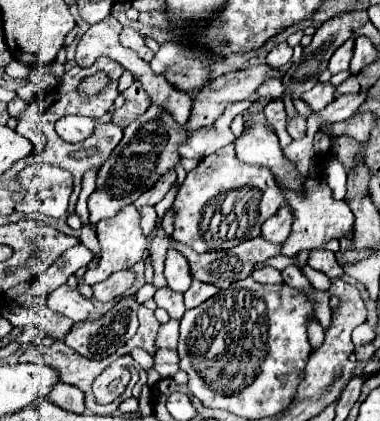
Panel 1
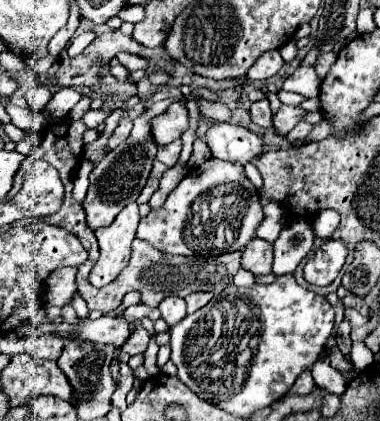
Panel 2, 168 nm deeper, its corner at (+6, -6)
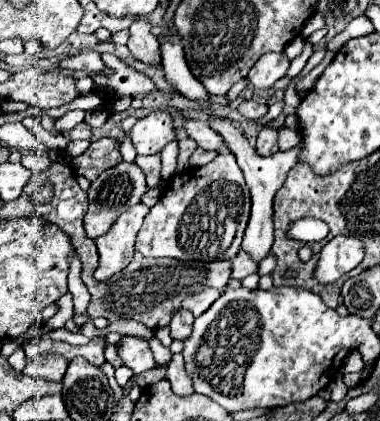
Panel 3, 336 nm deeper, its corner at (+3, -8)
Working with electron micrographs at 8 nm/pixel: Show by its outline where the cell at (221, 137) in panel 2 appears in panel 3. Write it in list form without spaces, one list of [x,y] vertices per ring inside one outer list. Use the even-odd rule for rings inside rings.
[[[185,118],[185,124],[183,124],[187,136],[191,140],[197,142],[199,148],[203,150],[217,150],[223,146],[223,138],[209,128],[207,122],[199,122],[199,120],[193,120],[193,118]]]

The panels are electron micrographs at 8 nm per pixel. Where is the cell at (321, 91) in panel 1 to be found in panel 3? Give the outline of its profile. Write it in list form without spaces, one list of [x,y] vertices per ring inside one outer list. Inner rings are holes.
[[[263,126],[263,130],[259,132],[257,144],[255,144],[255,152],[259,152],[259,156],[271,156],[277,152],[277,130]]]

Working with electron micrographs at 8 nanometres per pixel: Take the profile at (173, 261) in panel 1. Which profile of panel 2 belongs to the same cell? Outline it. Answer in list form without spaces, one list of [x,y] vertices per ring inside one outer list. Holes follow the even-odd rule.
[[[172,294],[168,298],[164,298],[158,308],[160,308],[162,318],[166,320],[168,326],[178,324],[186,316],[186,302],[184,302],[184,298],[176,298]]]

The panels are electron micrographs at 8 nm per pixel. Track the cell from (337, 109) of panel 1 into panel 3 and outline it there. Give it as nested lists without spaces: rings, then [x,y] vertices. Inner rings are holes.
[[[283,126],[283,128],[279,130],[279,140],[277,140],[277,142],[279,142],[279,150],[285,152],[285,150],[295,148],[295,146],[301,142],[301,136],[299,136],[297,130],[291,130],[291,128]]]

